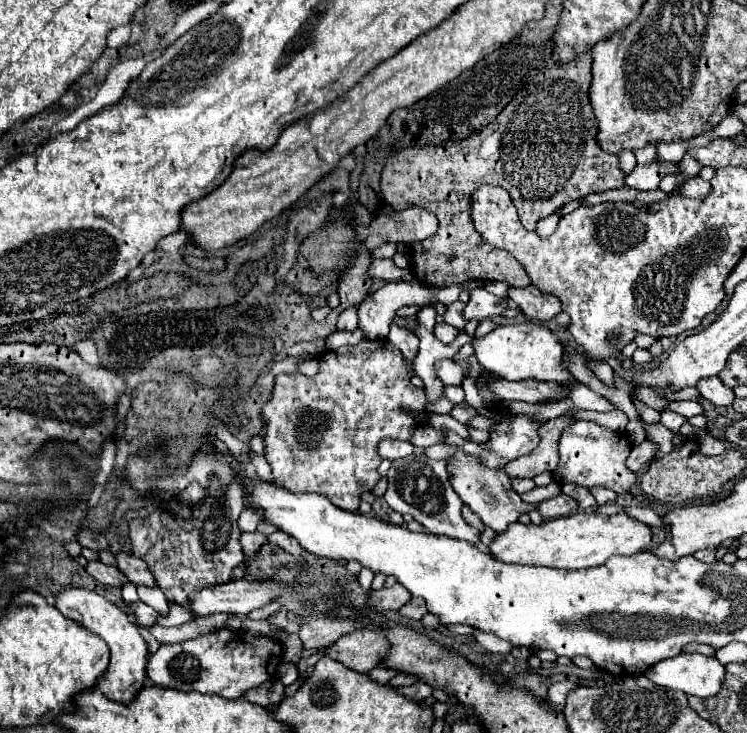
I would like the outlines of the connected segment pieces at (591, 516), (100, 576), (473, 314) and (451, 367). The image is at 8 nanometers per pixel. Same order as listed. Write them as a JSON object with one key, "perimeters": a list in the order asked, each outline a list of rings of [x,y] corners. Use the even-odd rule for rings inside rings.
{"perimeters":[[[[577,512],[571,516],[551,518],[539,526],[513,522],[505,532],[495,534],[489,544],[489,554],[499,562],[509,564],[529,564],[529,566],[549,566],[549,568],[593,568],[607,562],[609,556],[621,554],[631,556],[649,548],[651,530],[627,514],[601,516],[595,512]]],[[[93,560],[85,564],[85,572],[91,574],[97,582],[107,584],[107,586],[123,586],[127,580],[125,576],[121,576],[117,566],[107,566],[101,560]]],[[[475,288],[469,294],[469,302],[463,310],[467,320],[485,320],[485,318],[497,318],[501,316],[501,312],[507,308],[505,298],[495,296],[491,292],[487,292],[485,288]]],[[[439,360],[435,364],[435,374],[443,384],[461,384],[463,370],[453,360]]]]}

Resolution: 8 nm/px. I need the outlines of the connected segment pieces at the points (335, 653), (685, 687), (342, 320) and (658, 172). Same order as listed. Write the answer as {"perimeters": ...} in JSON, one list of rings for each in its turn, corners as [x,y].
{"perimeters":[[[[355,630],[335,640],[323,650],[323,654],[329,654],[329,658],[345,664],[355,672],[369,672],[381,664],[387,650],[389,642],[381,630]]],[[[683,652],[651,666],[645,676],[663,688],[681,690],[687,696],[709,698],[721,690],[725,668],[717,658]]],[[[351,306],[339,314],[337,330],[355,330],[355,328],[357,328],[357,308]]],[[[657,156],[653,162],[649,162],[645,166],[637,164],[633,168],[633,172],[627,176],[627,186],[637,188],[637,190],[657,190],[663,176],[677,174],[677,172],[679,172],[679,164],[665,162]]]]}

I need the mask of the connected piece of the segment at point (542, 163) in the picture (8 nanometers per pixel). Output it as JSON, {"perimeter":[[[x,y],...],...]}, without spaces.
{"perimeter":[[[583,52],[571,62],[555,62],[555,66],[539,72],[531,84],[517,92],[517,96],[503,108],[501,116],[465,140],[447,140],[435,146],[411,146],[389,156],[381,174],[381,194],[385,202],[395,210],[419,206],[439,218],[439,230],[431,238],[409,246],[413,252],[413,274],[421,284],[441,288],[467,280],[501,280],[511,286],[529,284],[529,276],[525,276],[521,264],[517,264],[507,250],[499,250],[485,242],[475,230],[471,218],[471,196],[479,186],[495,184],[507,190],[527,230],[535,230],[539,218],[553,214],[571,200],[625,186],[625,174],[619,168],[619,158],[603,152],[597,142],[597,118],[589,102],[591,62],[591,52]]]}

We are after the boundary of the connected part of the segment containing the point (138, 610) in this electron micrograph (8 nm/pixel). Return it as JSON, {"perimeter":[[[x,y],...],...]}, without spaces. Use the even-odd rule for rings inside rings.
{"perimeter":[[[137,600],[133,604],[127,604],[127,610],[133,618],[137,618],[137,624],[143,626],[143,628],[153,628],[157,624],[157,618],[161,616],[155,608],[143,604],[141,600]]]}

